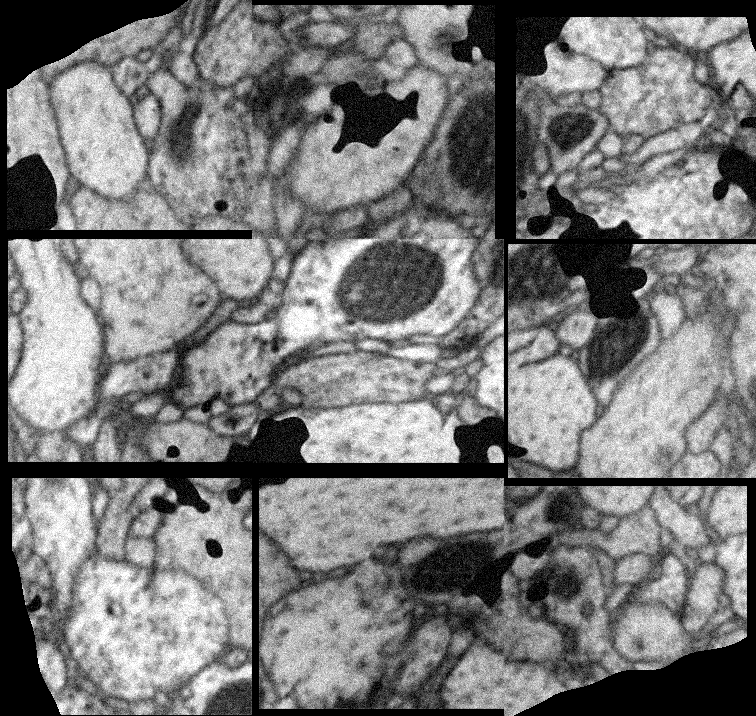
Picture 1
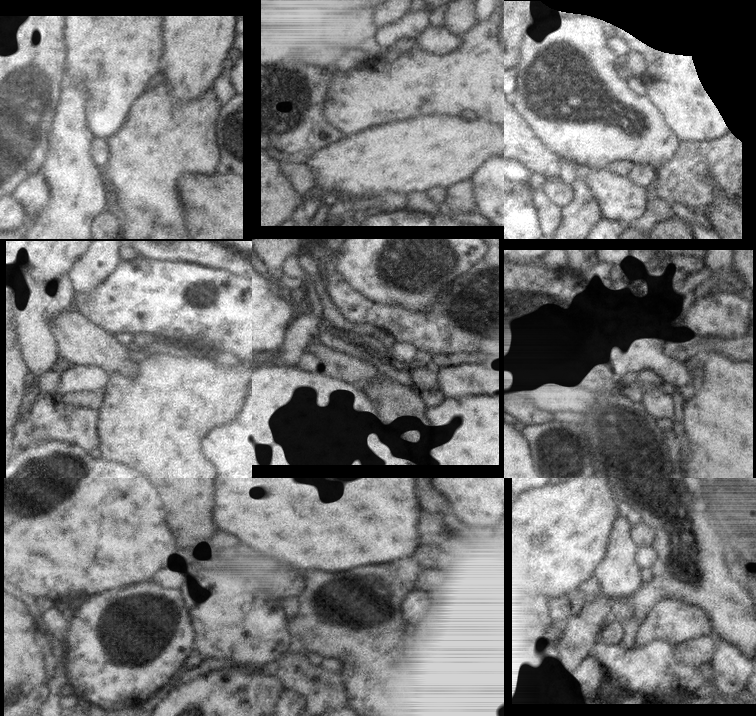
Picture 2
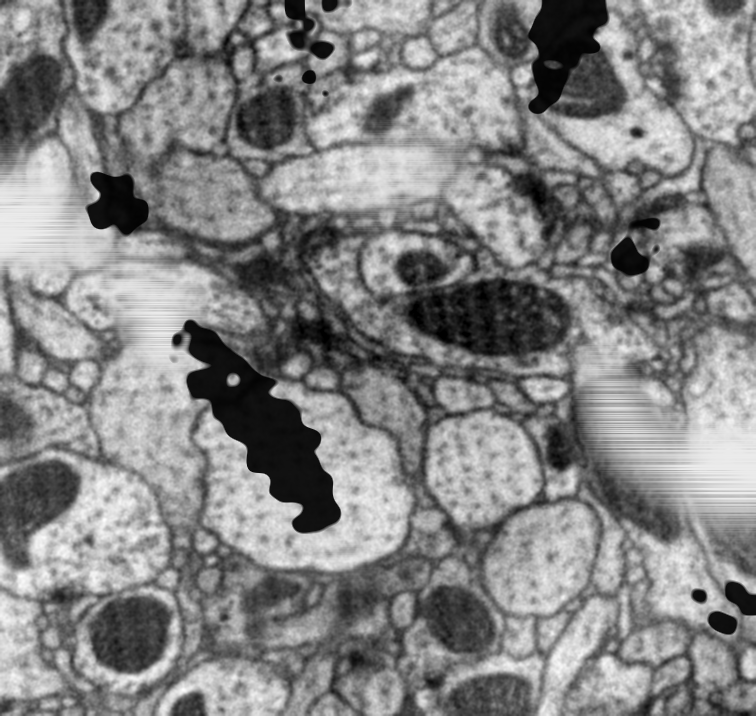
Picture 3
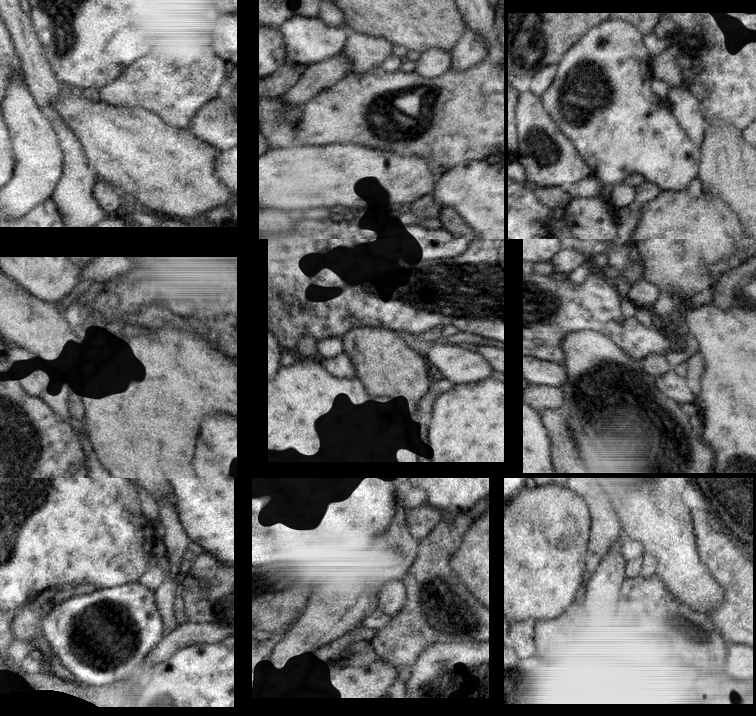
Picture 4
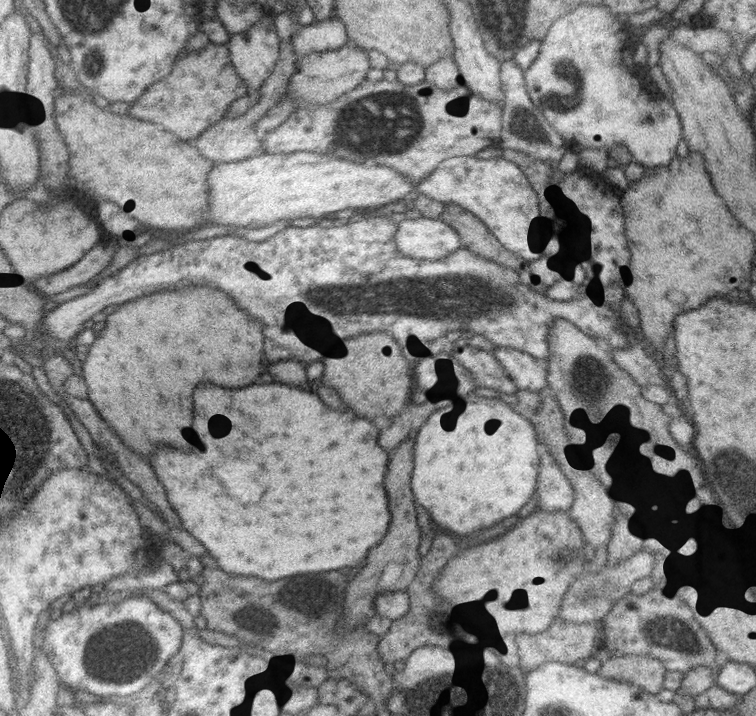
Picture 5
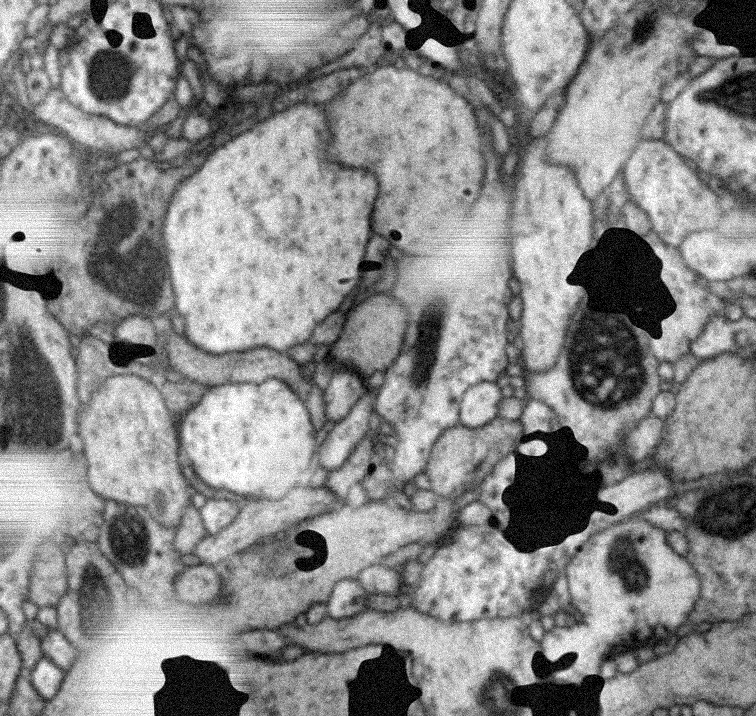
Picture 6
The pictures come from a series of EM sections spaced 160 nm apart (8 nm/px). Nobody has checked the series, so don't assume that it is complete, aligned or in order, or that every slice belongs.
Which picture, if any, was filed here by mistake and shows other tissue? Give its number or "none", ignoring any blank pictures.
none

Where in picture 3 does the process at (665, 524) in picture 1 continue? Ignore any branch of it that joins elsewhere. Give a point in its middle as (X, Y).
(607, 570)

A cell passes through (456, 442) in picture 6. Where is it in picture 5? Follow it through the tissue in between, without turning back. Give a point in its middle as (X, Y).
(478, 239)

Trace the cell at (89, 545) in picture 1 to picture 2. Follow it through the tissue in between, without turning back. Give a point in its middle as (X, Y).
(36, 304)

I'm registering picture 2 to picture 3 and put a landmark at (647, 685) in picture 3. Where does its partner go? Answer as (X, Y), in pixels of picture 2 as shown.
(654, 673)

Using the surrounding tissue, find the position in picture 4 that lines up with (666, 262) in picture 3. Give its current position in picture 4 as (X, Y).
(685, 262)

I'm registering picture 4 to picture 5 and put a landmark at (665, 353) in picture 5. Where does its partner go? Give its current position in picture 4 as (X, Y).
(676, 346)

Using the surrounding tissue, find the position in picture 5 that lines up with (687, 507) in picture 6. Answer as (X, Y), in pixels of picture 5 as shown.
(498, 41)

